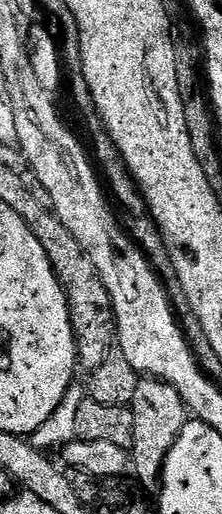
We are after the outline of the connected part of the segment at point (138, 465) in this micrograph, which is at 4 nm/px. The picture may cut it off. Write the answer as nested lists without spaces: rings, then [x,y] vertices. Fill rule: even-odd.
[[[150,376],[144,377],[137,384],[137,392],[129,409],[133,412],[135,425],[135,440],[129,451],[130,465],[133,467],[133,472],[135,470],[134,477],[138,485],[144,491],[151,489],[154,491],[160,485],[165,460],[184,424],[189,421],[189,411],[179,393],[168,382],[160,382]]]

